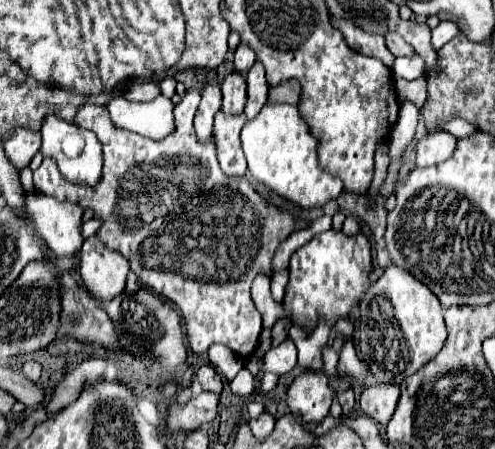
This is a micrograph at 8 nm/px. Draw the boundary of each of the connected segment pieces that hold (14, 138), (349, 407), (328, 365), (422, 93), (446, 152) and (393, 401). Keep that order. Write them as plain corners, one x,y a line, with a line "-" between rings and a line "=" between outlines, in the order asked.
19,127
5,141
5,155
17,169
25,169
33,159
33,155
39,151
39,147
41,147
41,133
=
347,389
347,391
339,393
337,399
339,399
341,407
343,407
343,415
349,415
353,411
353,407
355,407
355,395
353,395
353,391
=
325,347
325,357
323,357
323,361
325,361
325,371
327,371
329,375
337,375
337,371
335,371
337,359
339,359
337,351
331,349
331,347
=
421,76
415,81
406,81
395,77
395,87
399,91
399,95
403,99
409,99
409,101
415,101
417,105
423,105
427,101
427,80
426,77
=
439,131
437,135
427,135
425,139
419,141
417,157
419,157
419,167
431,167
435,163
447,161
457,145
457,137
=
369,385
361,395
361,409
367,417
387,425
399,401
399,385

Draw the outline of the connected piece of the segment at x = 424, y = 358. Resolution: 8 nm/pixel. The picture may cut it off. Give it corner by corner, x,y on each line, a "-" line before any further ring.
389,265
373,287
361,297
357,347
369,363
377,383
401,383
431,361
447,339
439,299
413,275

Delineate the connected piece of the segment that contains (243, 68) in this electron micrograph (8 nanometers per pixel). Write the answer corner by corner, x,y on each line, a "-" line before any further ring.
241,43
235,51
235,71
241,75
247,75
249,69
253,67
253,63
255,63
255,53
247,45

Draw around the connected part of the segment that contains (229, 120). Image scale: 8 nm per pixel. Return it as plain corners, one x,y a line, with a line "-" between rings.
219,111
215,115
215,145
217,145
217,159
225,175
229,177
243,177
247,171
245,155
241,151
239,131
245,125
245,115
225,115

